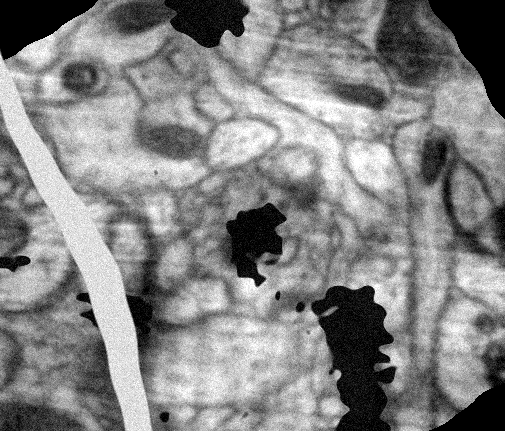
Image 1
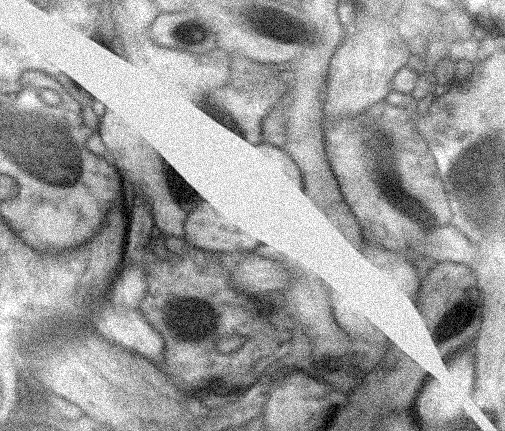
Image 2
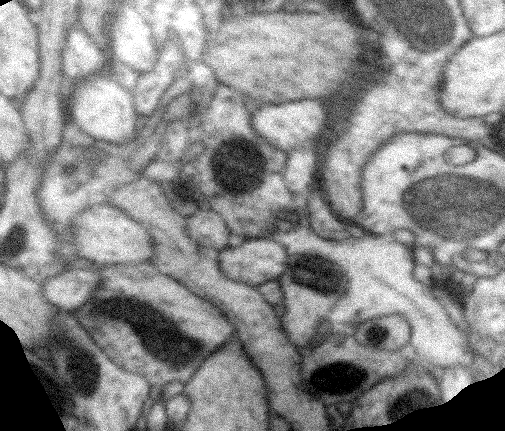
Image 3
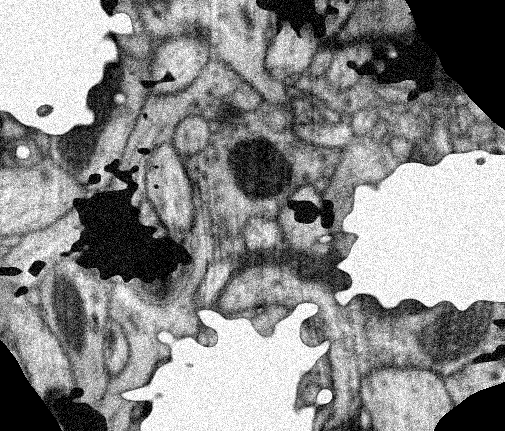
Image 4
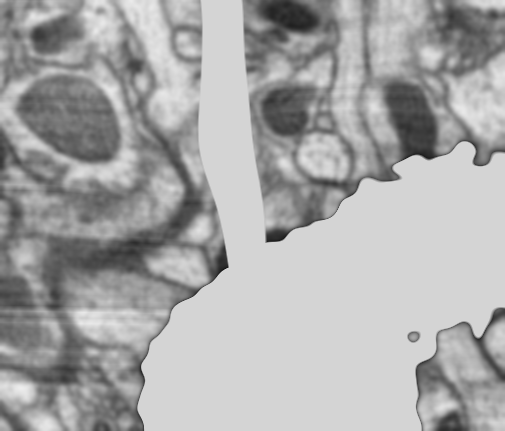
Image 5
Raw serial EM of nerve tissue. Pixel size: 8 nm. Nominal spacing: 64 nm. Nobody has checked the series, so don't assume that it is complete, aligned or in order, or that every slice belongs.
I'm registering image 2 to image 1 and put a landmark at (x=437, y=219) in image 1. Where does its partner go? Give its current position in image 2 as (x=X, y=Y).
(x=400, y=386)

